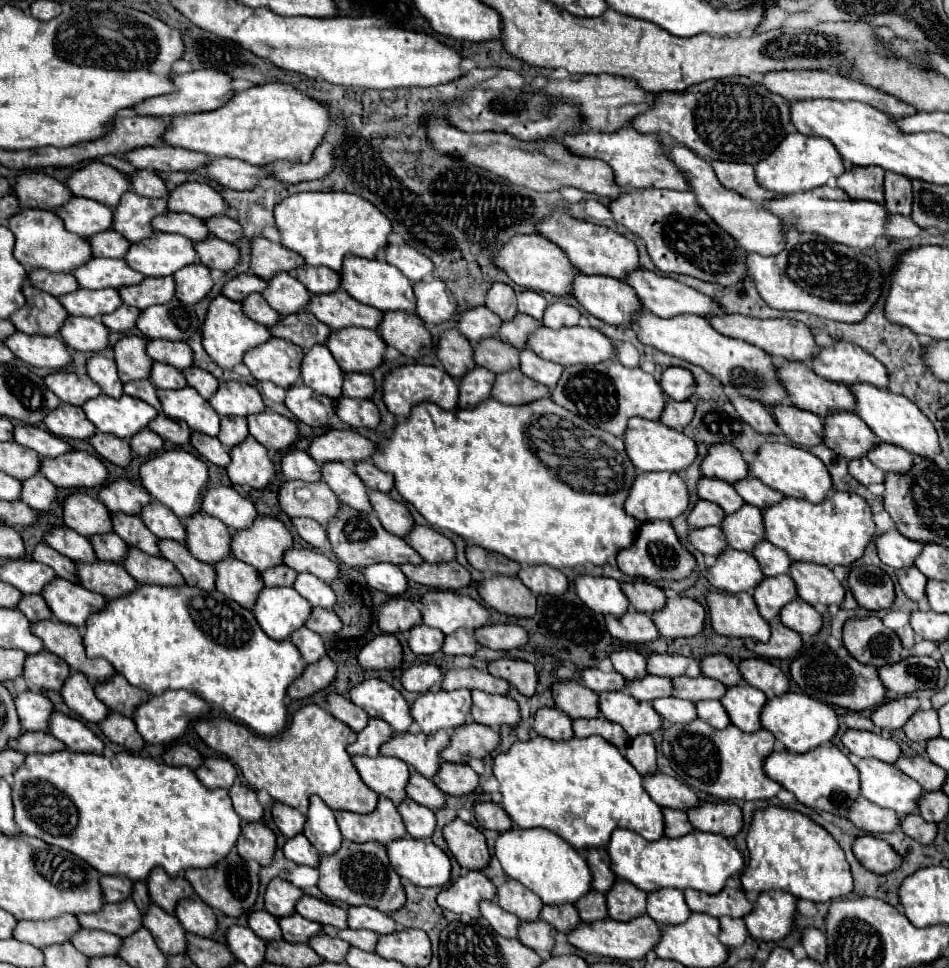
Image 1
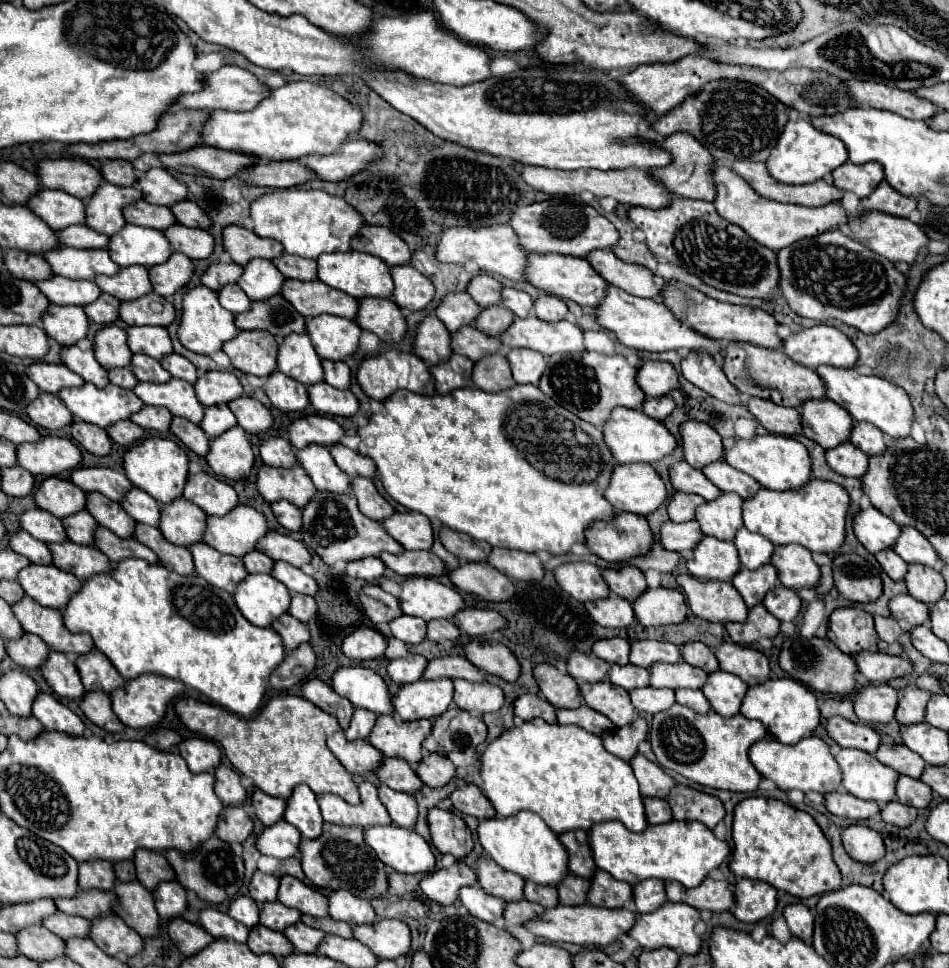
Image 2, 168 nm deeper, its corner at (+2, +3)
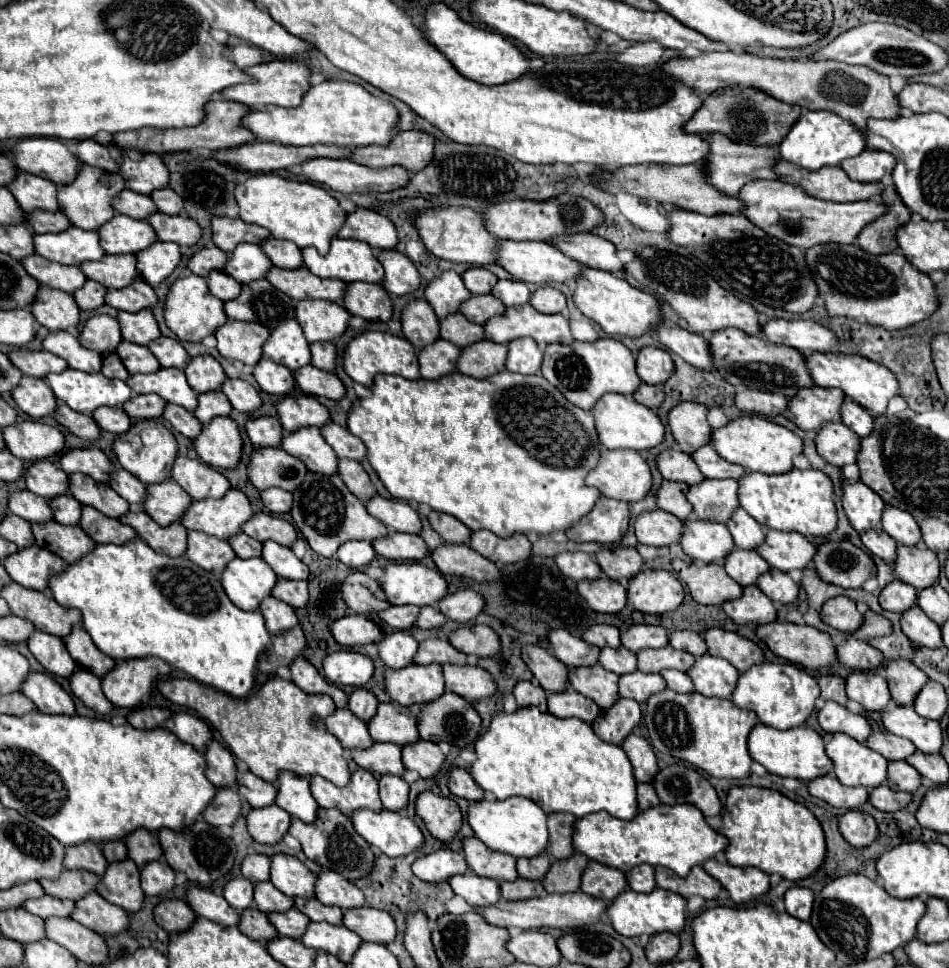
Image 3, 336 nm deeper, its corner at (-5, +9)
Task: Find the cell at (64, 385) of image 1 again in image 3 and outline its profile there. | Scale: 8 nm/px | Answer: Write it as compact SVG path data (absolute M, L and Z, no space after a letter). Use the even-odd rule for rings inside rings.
M17 349L17 351L9 353L9 359L25 375L33 375L33 377L41 377L41 379L45 377L45 373L63 373L67 369L67 363L49 351Z

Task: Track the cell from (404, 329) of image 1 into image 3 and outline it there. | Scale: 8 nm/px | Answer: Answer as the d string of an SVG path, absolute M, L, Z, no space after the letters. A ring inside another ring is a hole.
M349 283L343 299L343 307L351 315L359 315L367 321L387 323L393 317L393 303L389 293L381 285Z

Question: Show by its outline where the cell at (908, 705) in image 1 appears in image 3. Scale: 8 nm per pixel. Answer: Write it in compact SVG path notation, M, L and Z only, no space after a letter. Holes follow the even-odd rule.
M851 673L847 679L847 695L849 699L861 703L867 711L883 711L891 697L887 681L879 673Z

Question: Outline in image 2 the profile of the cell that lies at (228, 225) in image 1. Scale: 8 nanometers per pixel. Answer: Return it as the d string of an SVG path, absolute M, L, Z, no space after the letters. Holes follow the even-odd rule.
M182 199L182 201L174 203L170 207L170 211L178 219L180 225L198 227L198 229L208 229L210 227L210 219L206 219L206 213L198 205L194 205L194 201Z

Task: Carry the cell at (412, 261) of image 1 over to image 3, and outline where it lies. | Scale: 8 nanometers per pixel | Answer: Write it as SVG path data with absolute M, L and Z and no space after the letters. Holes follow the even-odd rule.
M357 209L349 213L347 223L339 231L341 239L357 239L369 243L373 249L387 251L397 247L397 229L395 225L381 213L373 209Z

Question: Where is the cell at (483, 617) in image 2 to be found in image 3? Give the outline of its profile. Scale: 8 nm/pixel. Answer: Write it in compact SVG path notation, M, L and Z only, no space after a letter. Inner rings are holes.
M471 589L455 591L449 597L445 597L445 601L439 603L441 613L447 619L453 619L459 623L473 621L483 611L483 607L485 607L485 599Z

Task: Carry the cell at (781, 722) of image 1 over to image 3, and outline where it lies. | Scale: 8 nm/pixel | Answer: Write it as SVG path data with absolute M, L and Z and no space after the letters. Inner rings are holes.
M761 663L753 665L749 671L739 675L737 689L733 691L731 701L741 707L755 711L763 725L775 729L793 729L805 725L807 717L815 711L815 701L819 699L821 691L815 681L805 669L799 669L791 663Z

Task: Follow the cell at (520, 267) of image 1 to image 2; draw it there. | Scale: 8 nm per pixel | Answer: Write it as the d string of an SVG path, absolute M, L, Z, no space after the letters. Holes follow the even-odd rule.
M488 225L488 227L476 227L476 229L474 227L448 227L442 231L434 255L440 263L458 263L458 265L474 263L482 271L496 273L512 281L522 281L522 267L526 263L526 251L518 249L518 239L514 239L514 231L510 231L510 225Z

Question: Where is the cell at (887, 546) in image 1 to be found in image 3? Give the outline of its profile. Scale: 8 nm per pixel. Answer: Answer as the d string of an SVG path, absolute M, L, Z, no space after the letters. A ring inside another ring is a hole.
M843 481L843 509L857 531L881 529L881 513L885 511L885 501L873 493L865 483Z

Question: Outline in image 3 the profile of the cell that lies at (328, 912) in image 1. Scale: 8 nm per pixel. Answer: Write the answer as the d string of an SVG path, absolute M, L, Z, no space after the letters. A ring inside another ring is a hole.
M275 855L271 859L271 883L287 897L315 897L317 877L291 855Z

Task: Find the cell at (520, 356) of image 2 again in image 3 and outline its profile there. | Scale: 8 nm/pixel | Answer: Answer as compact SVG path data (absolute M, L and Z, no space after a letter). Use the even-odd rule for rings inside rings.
M515 339L509 345L507 369L521 375L537 375L543 361L543 351L533 339Z

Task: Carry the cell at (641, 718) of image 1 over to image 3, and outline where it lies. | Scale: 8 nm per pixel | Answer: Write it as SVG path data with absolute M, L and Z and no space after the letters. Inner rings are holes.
M601 665L579 667L575 671L569 671L571 687L581 695L593 699L601 709L609 709L609 705L613 705L613 701L619 699L617 679L619 675L603 669Z

